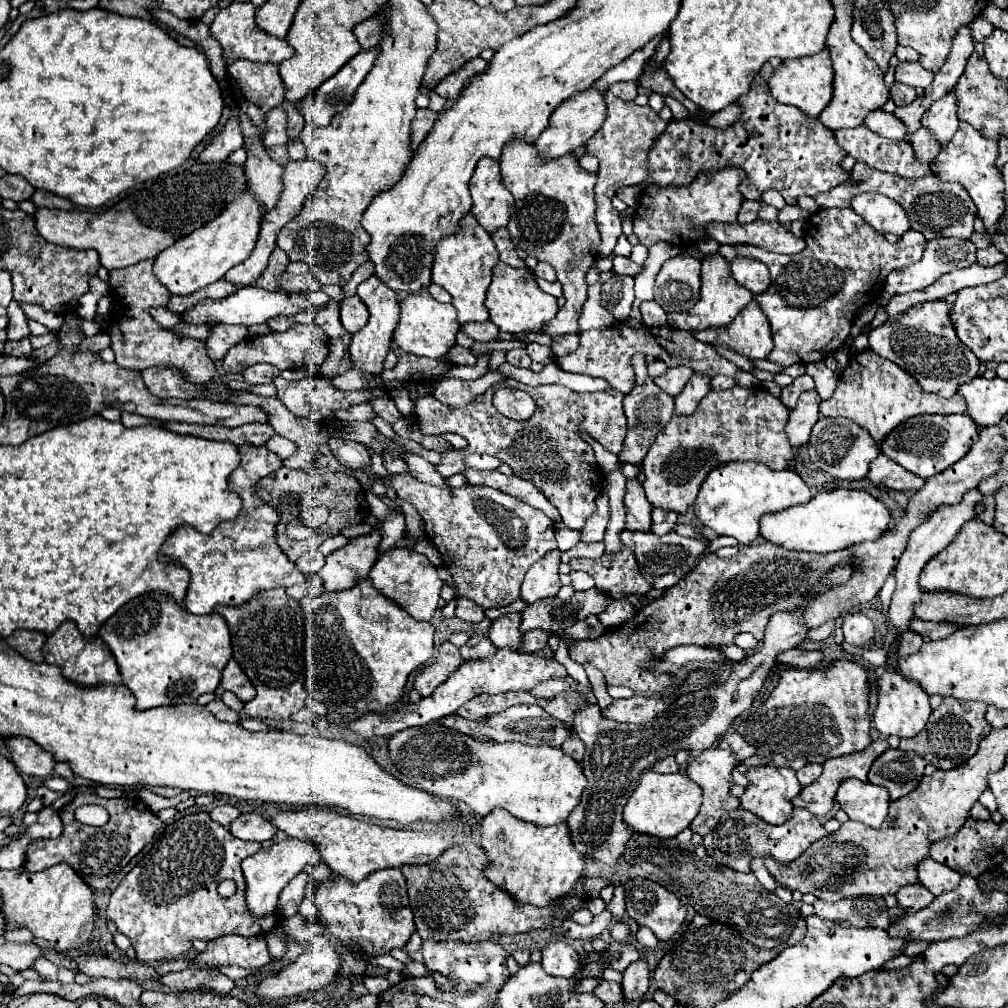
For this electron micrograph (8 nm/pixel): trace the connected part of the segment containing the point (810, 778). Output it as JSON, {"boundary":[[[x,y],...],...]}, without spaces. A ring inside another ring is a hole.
{"boundary":[[[806,765],[806,767],[802,767],[802,769],[796,771],[798,781],[800,781],[802,785],[810,785],[810,783],[814,783],[814,781],[818,779],[820,773],[822,773],[822,767],[820,767],[820,765]]]}

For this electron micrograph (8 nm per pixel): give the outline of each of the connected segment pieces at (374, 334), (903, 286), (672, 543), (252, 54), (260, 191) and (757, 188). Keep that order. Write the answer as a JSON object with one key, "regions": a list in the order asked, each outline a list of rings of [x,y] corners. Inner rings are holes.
{"regions":[[[[368,277],[366,281],[362,281],[358,285],[358,297],[366,303],[366,307],[370,311],[370,321],[364,329],[360,329],[358,333],[352,335],[352,343],[348,347],[348,357],[350,357],[354,369],[360,369],[362,373],[368,373],[368,375],[380,375],[384,371],[384,365],[382,365],[384,357],[390,351],[394,325],[398,323],[398,297],[388,285],[382,285],[382,281],[378,281],[378,277]]],[[[936,237],[930,239],[926,249],[924,249],[924,259],[920,259],[918,263],[912,263],[908,267],[902,269],[894,269],[888,277],[886,277],[886,291],[888,293],[908,293],[908,291],[916,291],[916,289],[926,289],[928,285],[932,285],[936,279],[940,279],[944,273],[950,273],[954,269],[966,269],[970,265],[976,263],[976,247],[970,239],[958,239],[958,237]]],[[[624,529],[620,533],[620,541],[632,549],[636,561],[638,561],[638,567],[640,567],[640,573],[642,577],[654,587],[654,589],[668,589],[672,585],[676,585],[684,575],[686,571],[690,571],[694,567],[694,561],[698,557],[702,557],[708,541],[704,539],[688,539],[688,537],[680,537],[676,533],[668,533],[666,537],[654,537],[654,535],[648,535],[650,537],[650,543],[646,543],[646,533],[642,531],[628,531]]],[[[234,1],[230,7],[220,9],[220,13],[210,23],[210,35],[220,43],[222,57],[226,59],[228,65],[238,61],[238,59],[278,65],[280,61],[288,59],[294,53],[294,49],[284,39],[276,39],[276,37],[270,37],[268,33],[262,33],[254,23],[254,13],[256,13],[256,7],[250,1],[248,3],[236,3]]],[[[238,111],[242,129],[244,129],[244,139],[248,143],[248,161],[246,161],[246,175],[250,179],[250,187],[252,193],[256,195],[258,201],[262,201],[264,209],[270,211],[270,207],[276,205],[276,197],[280,195],[282,189],[282,171],[284,167],[278,165],[276,161],[272,161],[266,153],[266,149],[262,149],[260,145],[260,135],[258,129],[254,129],[252,121]]],[[[770,59],[754,79],[750,93],[738,99],[738,105],[744,107],[738,123],[726,129],[712,129],[692,119],[672,121],[650,151],[650,177],[642,185],[688,185],[700,171],[740,167],[748,173],[740,185],[740,193],[746,199],[760,201],[766,189],[776,189],[788,205],[796,205],[802,195],[814,197],[844,183],[850,173],[840,165],[846,153],[836,143],[834,131],[826,129],[816,117],[782,105],[770,95],[768,79],[778,65],[780,59]]]]}

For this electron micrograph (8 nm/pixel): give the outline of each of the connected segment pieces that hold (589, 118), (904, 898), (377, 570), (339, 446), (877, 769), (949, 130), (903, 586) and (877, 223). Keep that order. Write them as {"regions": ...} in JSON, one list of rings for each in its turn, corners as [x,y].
{"regions":[[[[586,89],[580,93],[574,93],[570,99],[566,99],[550,117],[550,125],[544,129],[544,133],[538,137],[536,147],[542,157],[552,159],[566,153],[572,153],[582,143],[590,141],[592,135],[602,127],[606,119],[606,101],[598,89]]],[[[918,883],[898,889],[894,897],[902,909],[918,909],[918,911],[928,907],[934,901],[934,895],[924,885],[918,885]]],[[[394,547],[390,551],[384,551],[374,563],[370,571],[370,579],[376,589],[380,589],[386,597],[396,601],[402,609],[406,609],[418,621],[430,621],[434,611],[438,609],[442,579],[436,567],[428,561],[428,557],[422,553],[416,553],[414,549]]],[[[332,437],[328,439],[328,447],[334,453],[334,457],[338,457],[338,461],[342,461],[342,465],[350,469],[360,469],[362,465],[370,465],[370,457],[362,443],[348,441],[342,437]]],[[[888,749],[870,767],[868,781],[886,787],[890,799],[900,799],[920,785],[926,761],[914,751]]],[[[950,91],[942,99],[934,101],[934,105],[930,105],[930,109],[922,117],[924,127],[930,129],[934,133],[934,137],[938,137],[938,141],[944,141],[944,143],[950,141],[950,137],[958,129],[958,107],[956,107],[956,101],[958,99],[956,99],[954,91]]],[[[972,489],[966,493],[966,497],[962,497],[962,501],[958,505],[950,505],[950,507],[942,507],[938,509],[930,521],[926,525],[920,525],[918,529],[912,531],[910,535],[910,541],[908,541],[908,547],[906,551],[902,553],[898,565],[896,565],[896,571],[894,571],[894,577],[896,577],[896,591],[894,591],[894,597],[892,597],[892,603],[890,603],[890,609],[888,609],[888,617],[890,621],[896,625],[898,629],[898,635],[908,631],[906,629],[906,621],[910,621],[914,617],[914,601],[920,601],[920,595],[922,595],[922,589],[918,585],[918,575],[920,571],[924,569],[924,565],[934,557],[938,555],[938,551],[942,551],[958,533],[960,525],[974,519],[974,505],[982,499],[980,491],[978,489]]],[[[879,193],[857,195],[852,199],[851,206],[882,235],[890,233],[902,236],[910,229],[910,222],[904,209],[892,199]]]]}

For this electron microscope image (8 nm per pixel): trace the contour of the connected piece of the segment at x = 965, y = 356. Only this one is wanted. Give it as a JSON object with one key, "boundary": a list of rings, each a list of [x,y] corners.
{"boundary":[[[932,301],[914,305],[908,311],[890,317],[884,325],[872,329],[868,333],[870,349],[900,365],[918,381],[918,385],[922,385],[924,391],[940,397],[952,397],[960,385],[970,383],[978,375],[980,361],[970,349],[966,349],[966,345],[962,345],[962,341],[958,341],[948,315],[950,303]]]}

